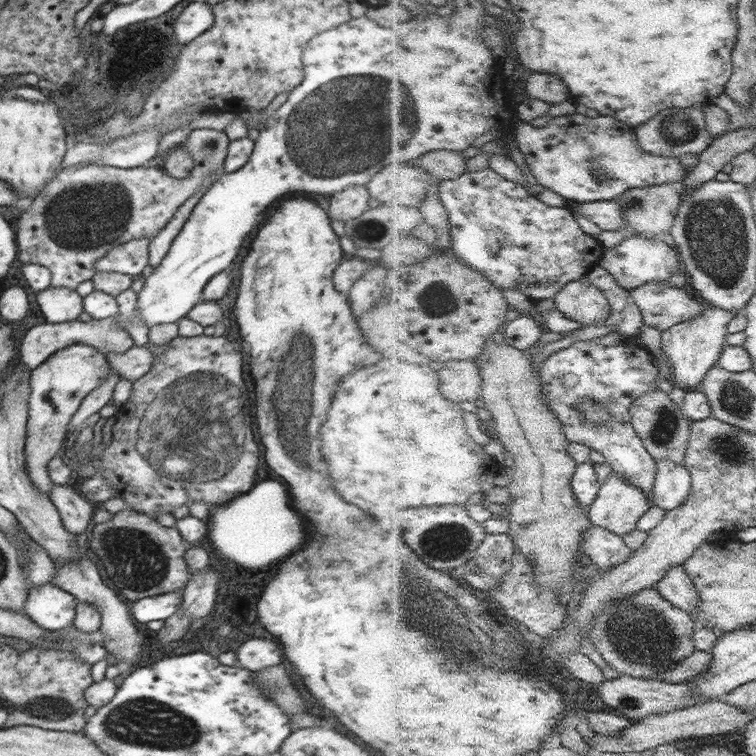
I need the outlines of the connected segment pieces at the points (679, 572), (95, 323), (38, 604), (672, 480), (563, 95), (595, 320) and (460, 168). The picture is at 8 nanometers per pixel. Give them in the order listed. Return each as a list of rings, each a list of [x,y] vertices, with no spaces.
[[[686,564],[671,570],[657,588],[668,600],[678,605],[678,608],[693,616],[697,610],[701,610],[701,592],[694,579],[688,574]]]
[[[111,316],[110,318],[92,319],[89,322],[74,320],[60,324],[46,322],[33,326],[26,332],[26,335],[22,338],[22,343],[18,346],[17,360],[24,363],[27,369],[31,371],[55,352],[73,344],[91,346],[105,355],[110,349],[111,352],[126,352],[134,347],[134,340],[127,331],[117,326],[115,320],[116,317]]]
[[[54,584],[30,586],[25,614],[42,630],[56,631],[73,625],[77,600]]]
[[[674,459],[659,462],[656,483],[656,505],[667,512],[685,505],[693,494],[693,472]]]
[[[538,74],[530,76],[527,83],[528,97],[551,102],[553,105],[573,100],[570,86],[556,74]]]
[[[589,275],[566,285],[558,296],[557,310],[583,326],[601,325],[610,320],[613,306],[606,292],[592,284]]]
[[[434,150],[418,160],[422,168],[425,168],[437,180],[457,179],[468,170],[468,159],[464,151]]]

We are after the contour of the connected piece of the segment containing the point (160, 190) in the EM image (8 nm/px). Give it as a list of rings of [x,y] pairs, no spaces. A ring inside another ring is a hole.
[[[77,164],[76,166],[62,168],[58,171],[56,176],[48,182],[45,189],[35,196],[30,207],[21,214],[18,220],[18,230],[16,230],[15,237],[17,244],[17,258],[24,264],[40,264],[49,268],[51,272],[52,287],[70,288],[71,290],[75,290],[80,282],[90,280],[96,274],[93,264],[98,259],[101,259],[109,250],[112,250],[119,244],[124,244],[131,240],[136,240],[137,238],[152,238],[164,228],[177,211],[174,210],[174,202],[168,202],[168,196],[170,196],[170,200],[174,200],[172,196],[174,196],[174,194],[182,194],[182,188],[184,188],[184,184],[180,182],[180,179],[170,176],[158,166],[150,167],[147,165],[136,168],[116,168],[115,166],[102,166],[100,164]]]

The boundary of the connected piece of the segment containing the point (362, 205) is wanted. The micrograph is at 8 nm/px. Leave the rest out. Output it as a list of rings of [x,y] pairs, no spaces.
[[[358,184],[333,194],[334,196],[330,196],[332,204],[327,204],[327,211],[329,216],[336,220],[344,222],[354,220],[354,218],[362,216],[373,205],[369,190]]]

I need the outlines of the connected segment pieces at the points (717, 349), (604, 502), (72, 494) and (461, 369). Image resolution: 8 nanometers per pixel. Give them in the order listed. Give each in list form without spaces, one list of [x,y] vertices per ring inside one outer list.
[[[720,307],[705,308],[694,320],[690,319],[676,327],[663,332],[663,349],[672,363],[675,383],[680,384],[687,391],[699,390],[709,372],[718,365],[723,357],[724,349],[728,345],[728,324],[738,316],[738,312]]]
[[[613,470],[589,515],[597,526],[624,537],[638,530],[638,523],[651,509],[648,494]]]
[[[55,485],[50,490],[49,500],[59,513],[61,522],[70,534],[90,532],[94,514],[94,504],[85,500],[68,486]]]
[[[473,359],[448,361],[438,366],[441,374],[441,387],[445,395],[454,402],[482,399],[485,380],[481,366]]]

